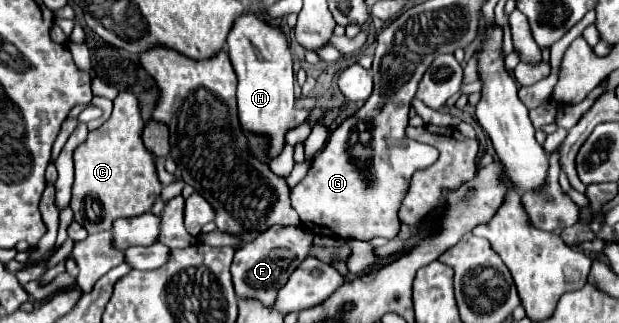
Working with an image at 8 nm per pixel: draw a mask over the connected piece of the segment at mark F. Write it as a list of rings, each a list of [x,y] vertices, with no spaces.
[[[277,225],[277,227],[269,227],[257,239],[237,249],[233,265],[231,265],[231,275],[233,275],[237,297],[257,299],[267,307],[275,303],[275,295],[279,287],[287,283],[295,267],[299,267],[299,263],[309,255],[313,237],[315,235],[307,231],[307,227],[303,225]]]

